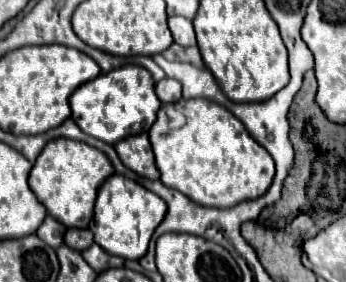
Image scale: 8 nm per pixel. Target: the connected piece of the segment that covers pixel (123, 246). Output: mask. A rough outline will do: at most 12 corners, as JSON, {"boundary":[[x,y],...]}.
{"boundary":[[125,176],[101,186],[91,224],[111,256],[139,260],[165,202]]}

